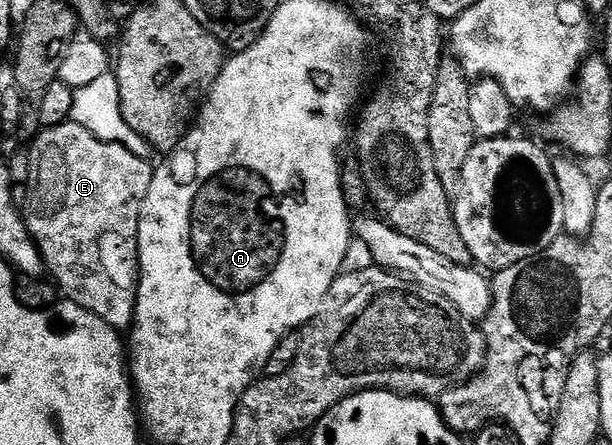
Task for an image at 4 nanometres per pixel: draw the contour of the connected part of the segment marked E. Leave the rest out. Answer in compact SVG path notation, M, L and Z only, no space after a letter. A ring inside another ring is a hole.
M70 120L62 122L60 126L48 126L42 133L43 135L35 142L35 150L33 149L31 178L27 187L28 196L25 203L27 231L30 232L31 239L37 244L46 273L52 274L50 277L53 279L54 285L70 301L76 302L77 305L89 312L93 312L93 316L101 316L101 320L105 320L105 324L109 324L115 330L130 331L131 324L135 320L135 297L139 291L139 204L149 192L153 173L152 163L148 159L138 158L136 154L129 152L129 148L125 148L121 144L103 142L100 138L95 138L93 132L81 128L81 124Z

